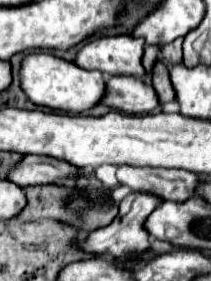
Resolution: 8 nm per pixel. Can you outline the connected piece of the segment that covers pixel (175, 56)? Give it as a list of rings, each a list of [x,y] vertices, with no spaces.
[[[176,38],[174,42],[162,46],[162,56],[164,56],[166,60],[170,60],[172,64],[182,62],[182,38]]]

